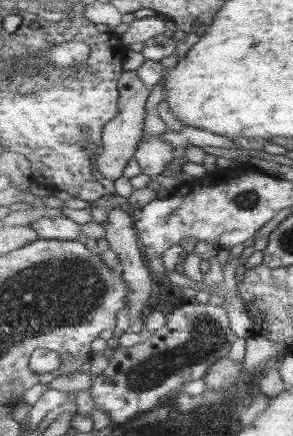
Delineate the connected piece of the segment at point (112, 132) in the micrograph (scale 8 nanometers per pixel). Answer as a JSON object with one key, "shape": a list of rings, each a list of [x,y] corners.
{"shape":[[[138,70],[127,71],[120,79],[122,93],[120,101],[120,115],[110,122],[104,130],[104,147],[98,159],[98,170],[101,175],[113,182],[125,175],[125,169],[129,167],[129,161],[136,156],[143,138],[145,138],[145,119],[149,115],[147,99],[151,98],[151,89],[141,79]]]}

